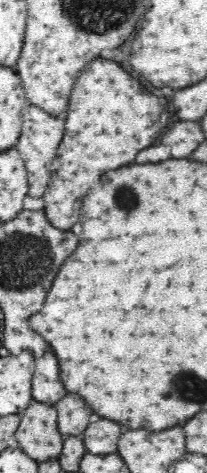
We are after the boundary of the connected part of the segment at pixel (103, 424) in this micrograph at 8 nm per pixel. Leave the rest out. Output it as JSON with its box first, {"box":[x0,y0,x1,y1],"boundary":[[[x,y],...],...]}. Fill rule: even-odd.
{"box":[83,421,121,455],"boundary":[[[97,421],[91,423],[85,429],[83,441],[85,441],[85,449],[93,455],[105,455],[105,453],[115,453],[117,451],[117,439],[121,435],[121,429],[117,423],[113,421]]]}

